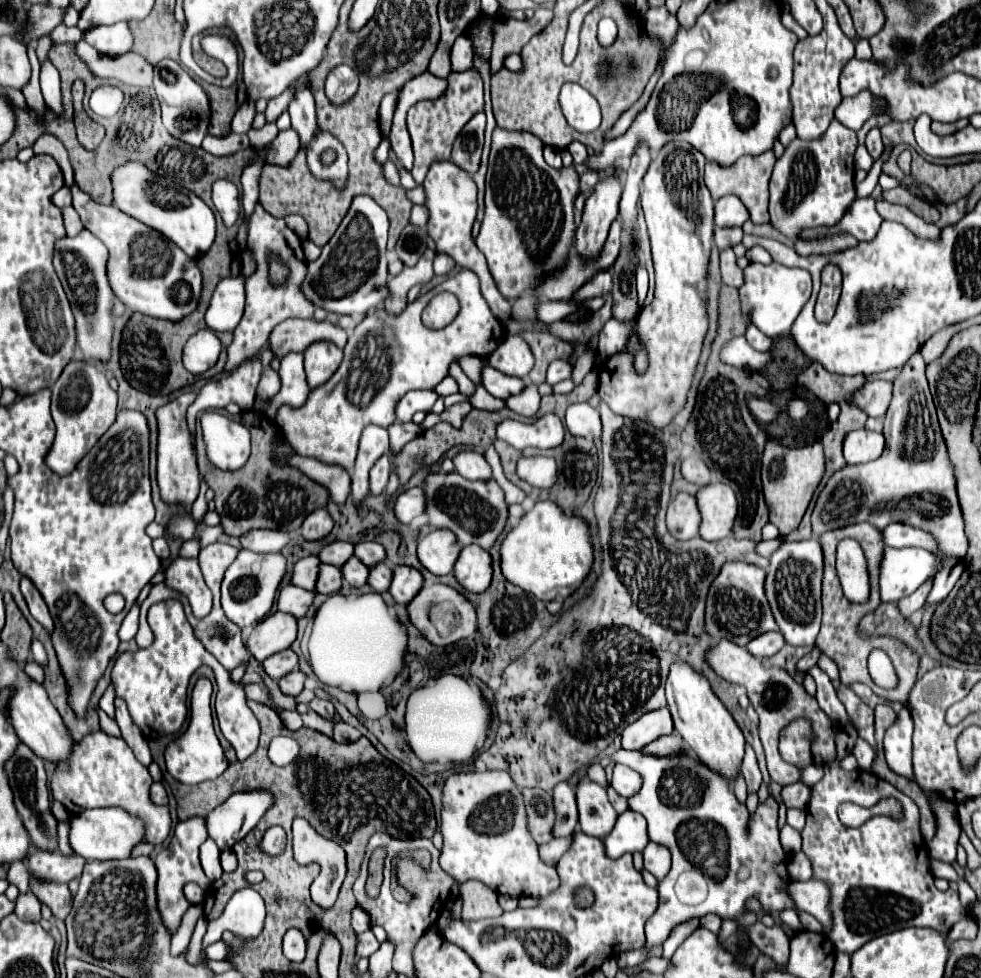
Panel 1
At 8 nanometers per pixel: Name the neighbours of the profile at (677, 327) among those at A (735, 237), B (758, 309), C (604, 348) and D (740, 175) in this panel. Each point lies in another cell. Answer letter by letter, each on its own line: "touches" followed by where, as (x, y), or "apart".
A: touches (714, 237)
B: apart
C: touches (612, 355)
D: touches (705, 184)

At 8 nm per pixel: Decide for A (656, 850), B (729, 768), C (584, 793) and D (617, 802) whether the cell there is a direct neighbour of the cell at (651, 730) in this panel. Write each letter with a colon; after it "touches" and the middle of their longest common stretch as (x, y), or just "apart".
A: apart
B: touches (671, 719)
C: apart
D: apart

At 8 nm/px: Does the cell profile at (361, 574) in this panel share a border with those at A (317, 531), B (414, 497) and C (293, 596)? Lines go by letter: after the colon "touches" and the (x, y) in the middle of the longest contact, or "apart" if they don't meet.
A: apart
B: apart
C: apart

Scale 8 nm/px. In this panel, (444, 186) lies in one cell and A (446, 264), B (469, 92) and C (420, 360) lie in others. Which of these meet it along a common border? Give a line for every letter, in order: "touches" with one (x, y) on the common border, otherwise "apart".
A: touches (449, 257)
B: touches (431, 165)
C: touches (481, 292)

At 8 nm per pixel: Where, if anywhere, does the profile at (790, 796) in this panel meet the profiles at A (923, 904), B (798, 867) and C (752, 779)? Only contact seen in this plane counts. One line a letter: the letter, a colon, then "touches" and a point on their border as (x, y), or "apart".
A: touches (809, 798)
B: apart
C: apart

